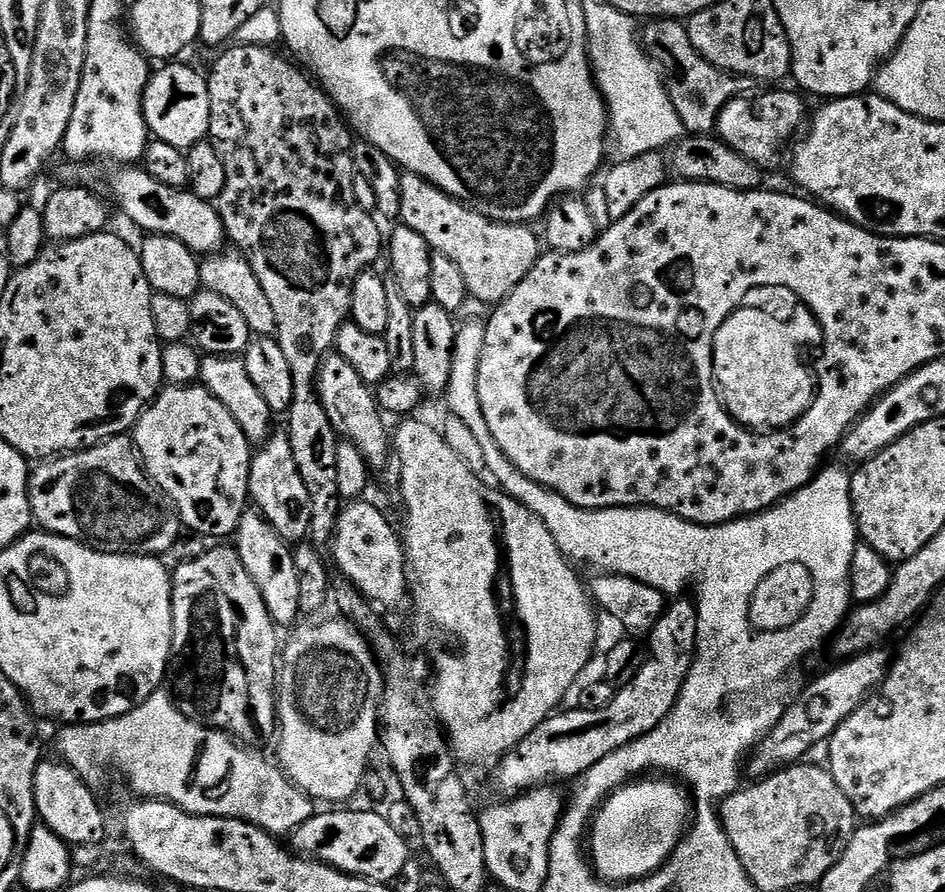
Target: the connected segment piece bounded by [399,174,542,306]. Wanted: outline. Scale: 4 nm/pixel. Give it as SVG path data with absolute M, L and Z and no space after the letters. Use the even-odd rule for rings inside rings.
M411 174L401 175L400 193L402 194L402 206L399 219L410 230L418 230L422 238L426 238L428 247L438 254L446 254L458 270L462 270L462 278L466 278L466 290L468 295L474 298L482 298L489 306L495 306L501 300L505 300L515 288L534 270L542 255L542 240L531 231L531 227L523 224L500 224L496 220L486 218L478 214L466 204L461 204L453 196L448 196L442 190L435 188L429 180Z

